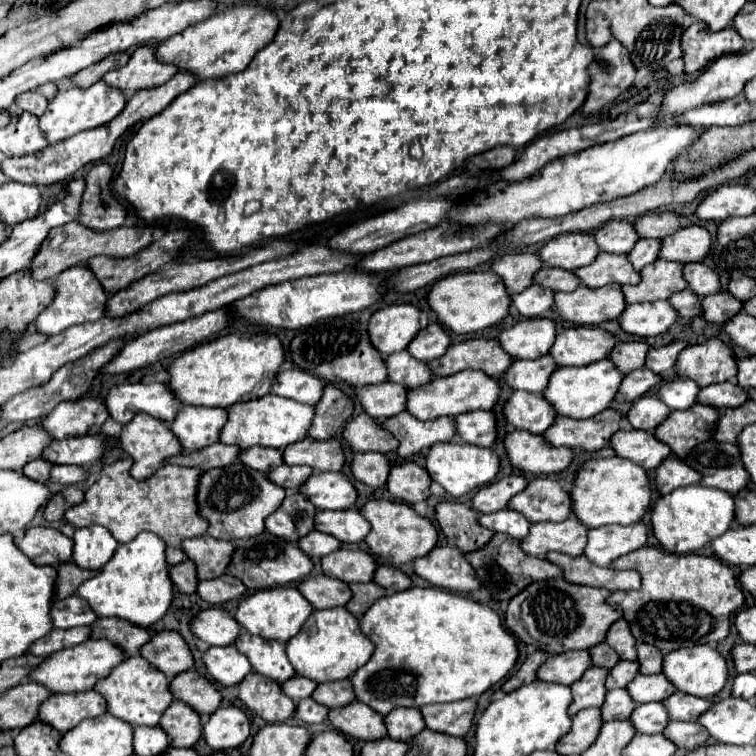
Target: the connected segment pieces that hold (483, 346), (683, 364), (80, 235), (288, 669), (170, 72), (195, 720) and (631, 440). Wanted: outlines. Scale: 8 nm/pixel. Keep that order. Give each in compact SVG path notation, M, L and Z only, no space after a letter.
M469 339L451 345L443 357L429 361L429 369L435 377L449 377L463 369L477 369L489 377L499 377L511 361L495 339Z
M719 339L687 345L679 353L675 367L679 377L689 377L699 387L731 381L737 373L731 349Z
M73 221L65 227L54 228L50 231L48 238L51 240L51 235L63 234L65 235L65 241L61 247L57 249L51 249L49 243L45 241L39 249L39 253L35 255L33 263L31 263L31 273L35 279L55 279L59 277L59 273L63 273L65 269L73 267L73 265L81 265L85 263L87 259L95 257L95 255L107 255L107 257L131 257L135 253L139 253L141 249L149 247L149 243L153 243L153 233L157 231L159 227L151 227L151 225L145 225L143 233L139 235L133 227L117 227L113 231L95 231L95 229L89 229L85 225L81 225L79 221Z
M243 631L241 637L237 637L235 647L249 659L253 673L261 673L277 683L283 683L295 675L289 659L285 657L285 645L279 641L267 641Z
M141 45L133 51L129 63L121 69L109 71L103 81L123 91L139 91L145 87L159 87L179 71L173 63L161 63L155 57L155 47Z
M181 701L167 707L159 725L167 733L171 747L193 747L201 737L199 715Z
M635 429L617 431L611 437L611 447L617 457L629 459L647 471L653 471L671 453L671 449L665 443L657 441L653 433Z

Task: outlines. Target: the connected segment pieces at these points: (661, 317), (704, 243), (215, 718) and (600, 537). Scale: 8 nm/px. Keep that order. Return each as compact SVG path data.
M651 301L641 305L627 305L619 317L621 329L637 337L655 337L665 333L677 321L677 313L669 301Z
M689 225L661 239L659 257L679 263L701 261L701 259L673 259L673 257L705 257L709 245L711 245L711 235L699 225Z
M219 707L203 727L203 739L211 749L225 751L239 747L249 737L247 715L237 707Z
M635 523L629 527L607 525L605 529L589 529L583 555L599 567L611 567L617 557L641 549L647 543L647 527Z

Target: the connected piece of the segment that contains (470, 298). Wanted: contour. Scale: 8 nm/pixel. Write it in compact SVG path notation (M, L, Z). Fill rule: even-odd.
M461 271L449 277L443 277L431 285L427 295L429 307L435 311L439 323L453 333L473 333L485 327L499 323L509 309L509 295L505 293L503 281L495 273L479 273L479 271Z

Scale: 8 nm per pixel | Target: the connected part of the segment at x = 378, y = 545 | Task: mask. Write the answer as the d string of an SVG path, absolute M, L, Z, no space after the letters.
M373 499L373 501L367 501L361 507L361 515L371 525L371 531L365 537L365 543L367 543L369 551L375 557L387 561L393 567L399 567L403 563L411 563L415 557L423 557L425 553L429 553L435 547L437 529L431 525L429 519L417 515L407 503L387 501L387 499Z

